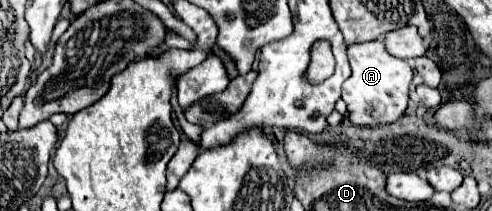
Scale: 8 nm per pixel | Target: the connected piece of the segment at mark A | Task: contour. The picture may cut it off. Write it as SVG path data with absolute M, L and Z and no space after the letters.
M383 40L353 44L347 48L347 56L351 62L351 76L343 84L343 102L349 110L349 122L353 126L377 126L399 120L409 102L409 84L413 78L411 66L405 60L391 56L385 50Z

